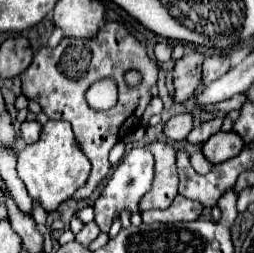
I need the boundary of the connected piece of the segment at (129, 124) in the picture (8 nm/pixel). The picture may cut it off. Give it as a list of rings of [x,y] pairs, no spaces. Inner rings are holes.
[[[110,21],[92,39],[62,39],[62,43],[54,49],[42,47],[34,55],[30,67],[20,77],[22,77],[22,93],[28,99],[38,101],[42,111],[50,119],[62,117],[64,121],[72,125],[82,153],[92,163],[92,173],[88,177],[88,183],[80,187],[72,195],[72,199],[76,201],[88,199],[110,169],[108,151],[140,121],[150,101],[150,87],[156,85],[156,79],[158,79],[156,61],[148,59],[146,47],[134,35],[130,35],[126,27],[122,27],[116,21]],[[130,67],[136,67],[142,73],[142,83],[138,87],[128,87],[124,81],[124,73]],[[104,77],[112,77],[116,81],[120,103],[116,103],[108,111],[94,111],[86,103],[86,91],[94,81],[104,79]]]

